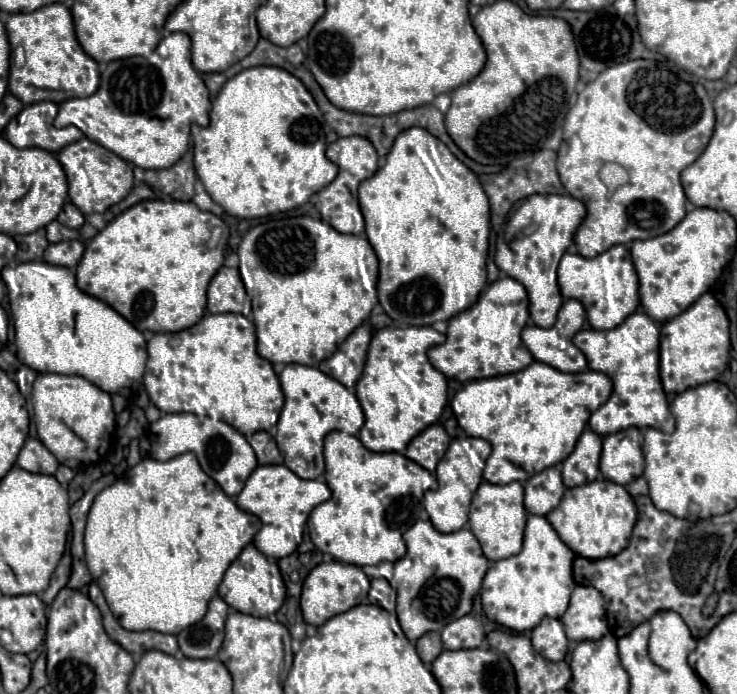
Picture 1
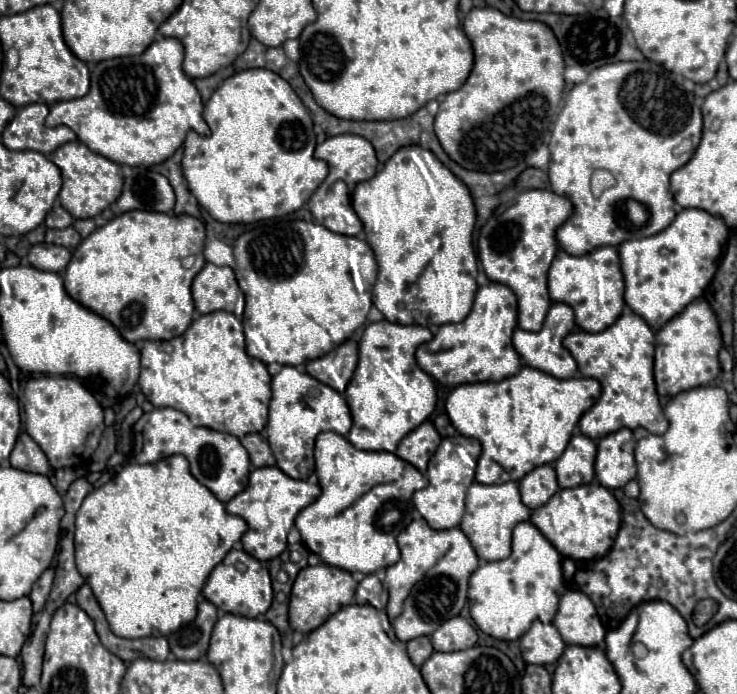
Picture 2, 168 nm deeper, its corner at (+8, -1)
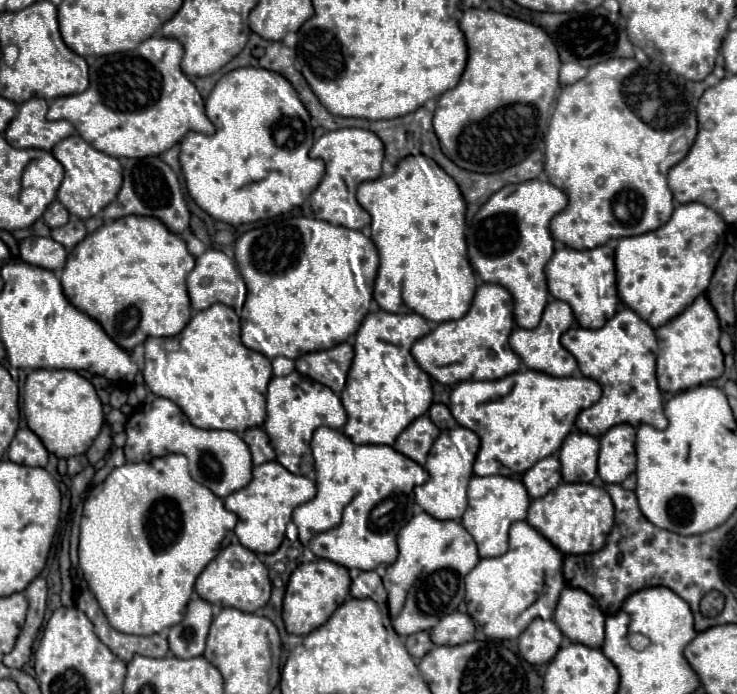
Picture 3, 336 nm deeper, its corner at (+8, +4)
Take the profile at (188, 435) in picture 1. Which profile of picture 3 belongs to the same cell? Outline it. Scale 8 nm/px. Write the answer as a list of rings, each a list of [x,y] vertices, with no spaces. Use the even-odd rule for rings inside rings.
[[[156,397],[150,405],[144,405],[138,411],[134,411],[130,415],[128,423],[126,423],[126,435],[128,435],[128,439],[126,439],[126,445],[124,445],[124,453],[126,453],[128,461],[150,461],[150,457],[164,457],[164,455],[170,455],[170,453],[182,453],[182,455],[188,457],[188,467],[190,467],[192,479],[206,485],[220,499],[224,499],[230,493],[246,487],[252,479],[250,449],[246,449],[246,443],[234,431],[198,429],[198,427],[190,425],[188,417],[182,413],[182,409],[178,409],[178,405],[174,405],[170,399]]]

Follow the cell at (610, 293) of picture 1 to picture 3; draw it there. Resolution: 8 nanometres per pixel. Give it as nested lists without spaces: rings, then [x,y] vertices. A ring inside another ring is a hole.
[[[600,245],[586,251],[576,251],[570,247],[558,249],[546,265],[546,279],[548,291],[556,299],[566,301],[572,307],[576,321],[586,329],[600,329],[618,311],[620,299],[616,291],[614,249],[610,245]]]

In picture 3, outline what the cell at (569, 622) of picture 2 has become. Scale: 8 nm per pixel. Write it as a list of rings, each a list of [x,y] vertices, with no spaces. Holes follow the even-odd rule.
[[[566,587],[560,593],[554,623],[574,643],[588,647],[600,647],[604,643],[604,615],[594,597],[584,589]]]

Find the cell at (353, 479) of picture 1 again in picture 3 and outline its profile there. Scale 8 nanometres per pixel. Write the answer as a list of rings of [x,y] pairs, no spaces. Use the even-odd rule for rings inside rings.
[[[318,427],[310,443],[318,493],[312,501],[300,505],[292,513],[292,521],[298,527],[300,543],[320,557],[344,565],[346,569],[370,571],[378,565],[390,565],[398,557],[396,535],[412,519],[414,509],[414,487],[428,479],[428,473],[410,457],[398,453],[388,445],[356,445],[340,431],[330,427]]]

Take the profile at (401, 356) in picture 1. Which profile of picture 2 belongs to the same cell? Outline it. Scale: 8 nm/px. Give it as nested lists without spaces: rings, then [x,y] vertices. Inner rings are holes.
[[[382,320],[366,326],[358,342],[360,358],[356,372],[344,392],[352,414],[348,440],[356,448],[394,452],[398,442],[432,414],[436,404],[436,388],[432,378],[418,368],[414,358],[416,348],[430,338],[432,332],[418,324],[404,326]]]

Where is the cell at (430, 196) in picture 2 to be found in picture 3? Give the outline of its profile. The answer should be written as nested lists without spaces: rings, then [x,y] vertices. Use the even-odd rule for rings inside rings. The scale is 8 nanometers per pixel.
[[[404,157],[388,177],[364,181],[358,187],[358,203],[372,217],[372,241],[380,255],[380,269],[374,287],[374,299],[388,313],[418,313],[428,321],[452,321],[466,313],[476,289],[474,269],[466,255],[466,201],[456,181],[430,157]]]

